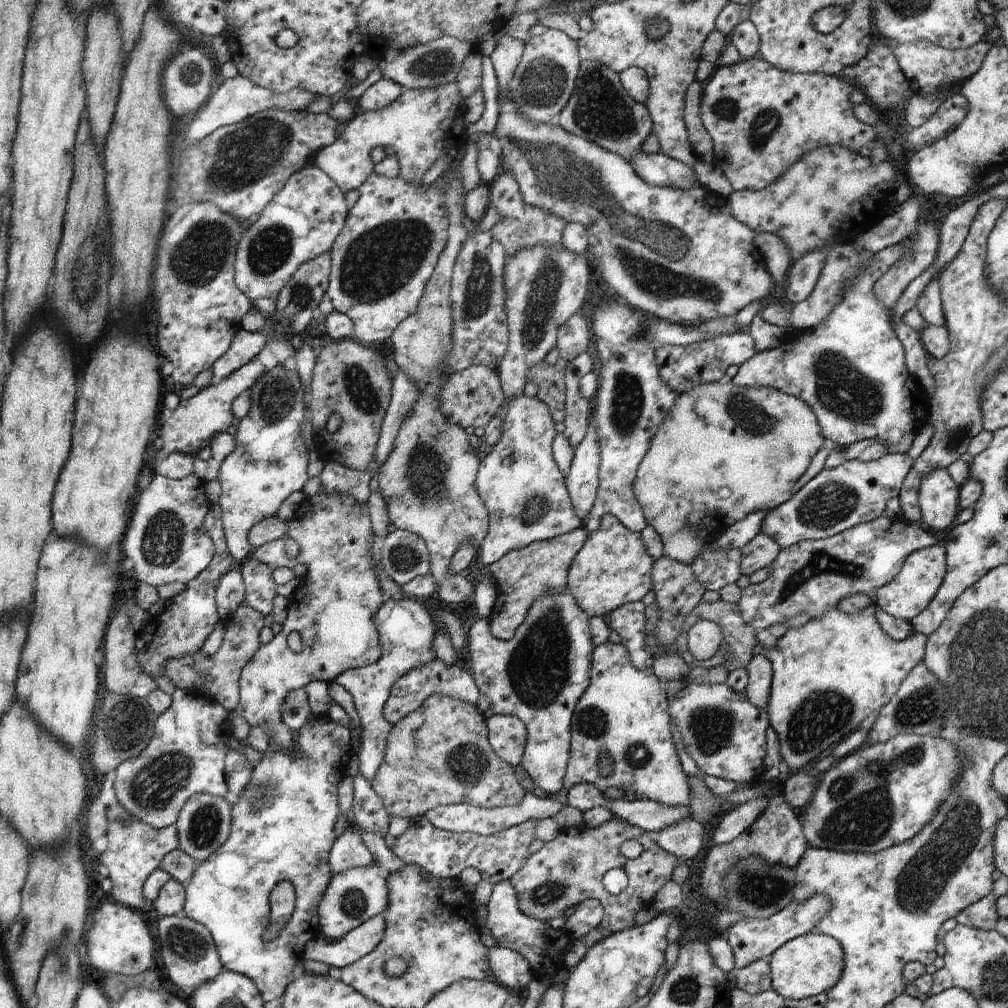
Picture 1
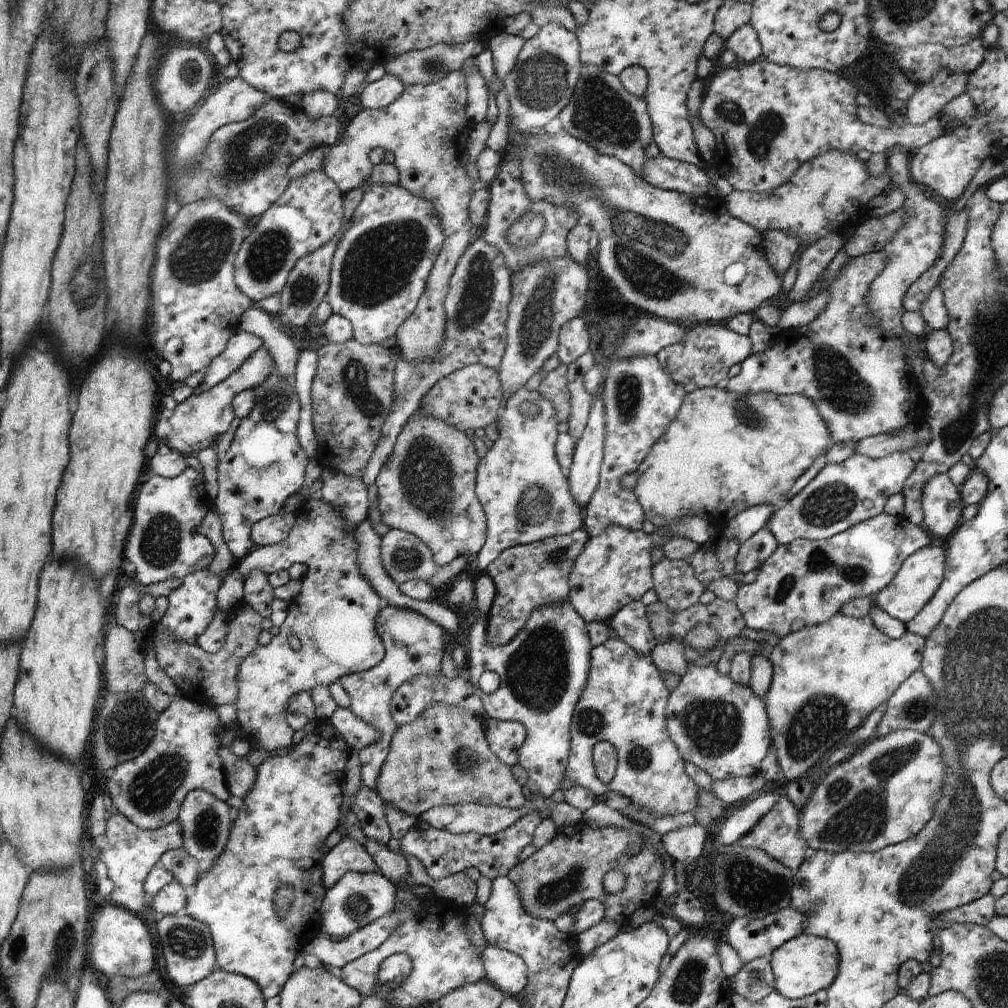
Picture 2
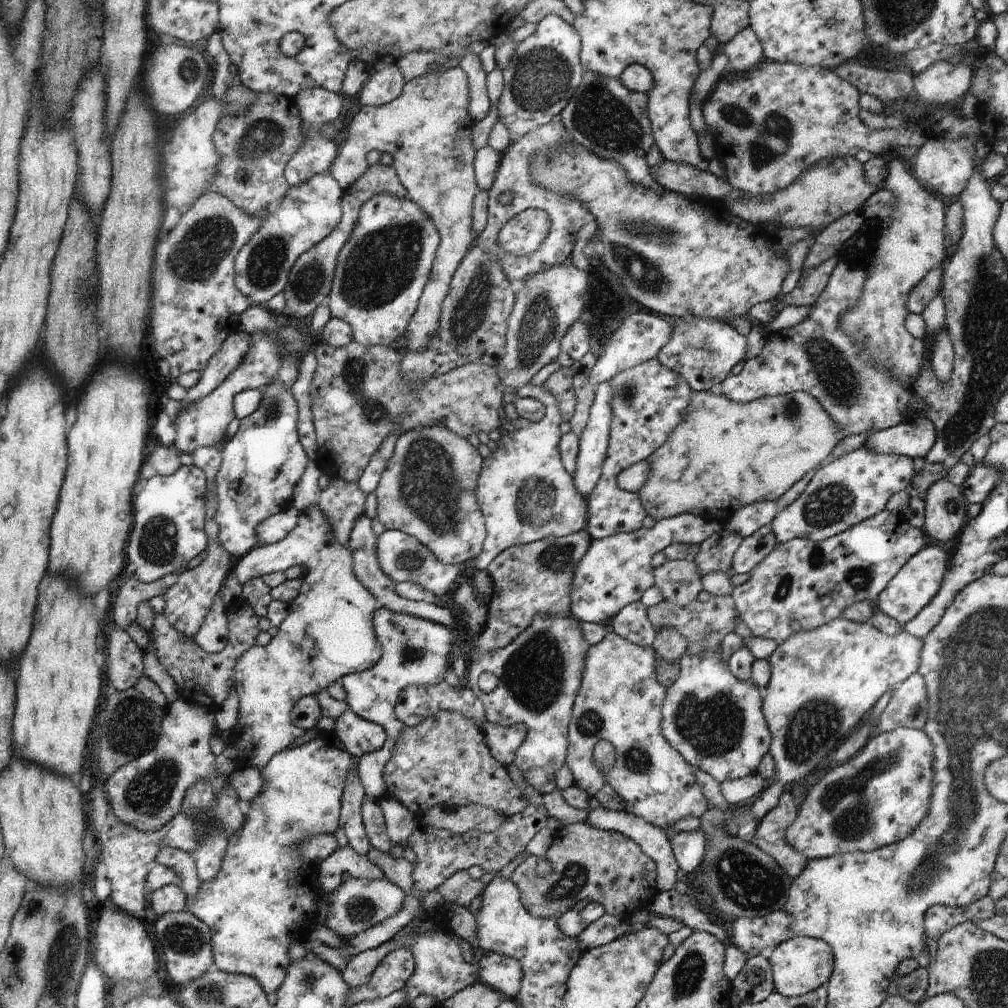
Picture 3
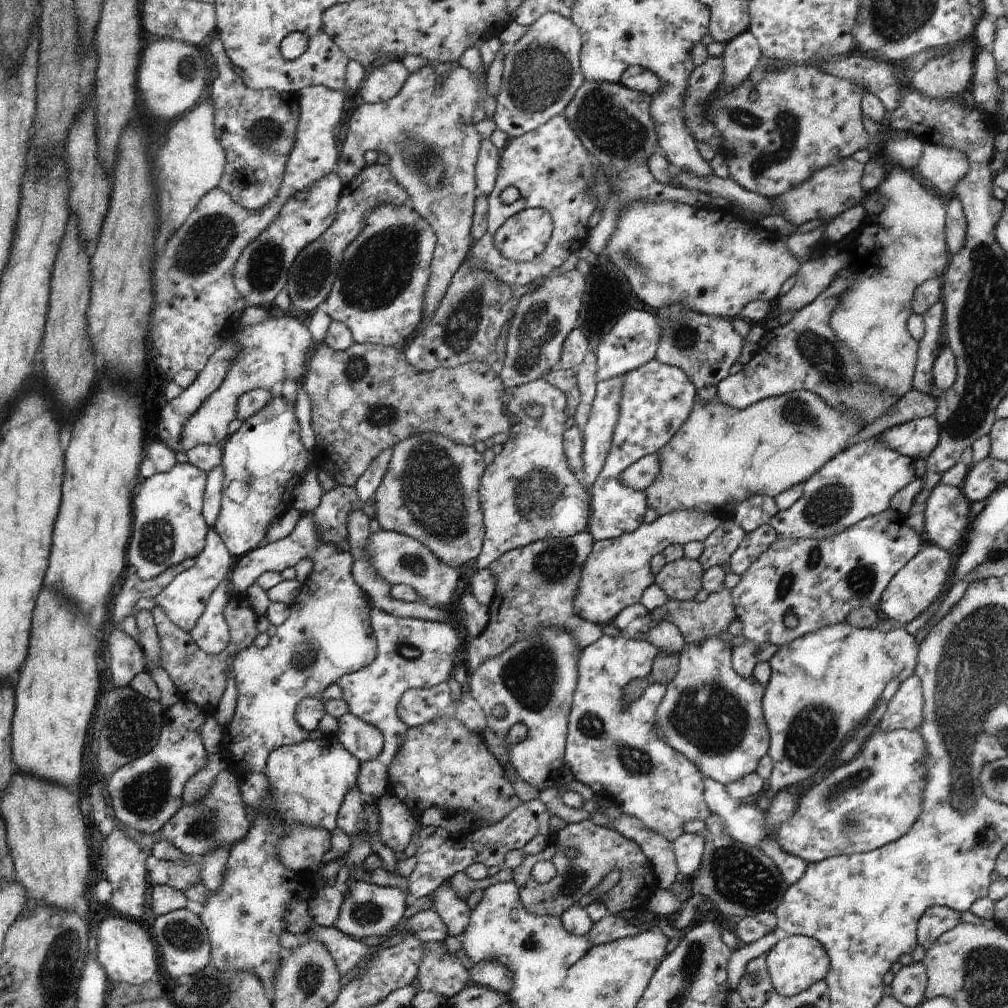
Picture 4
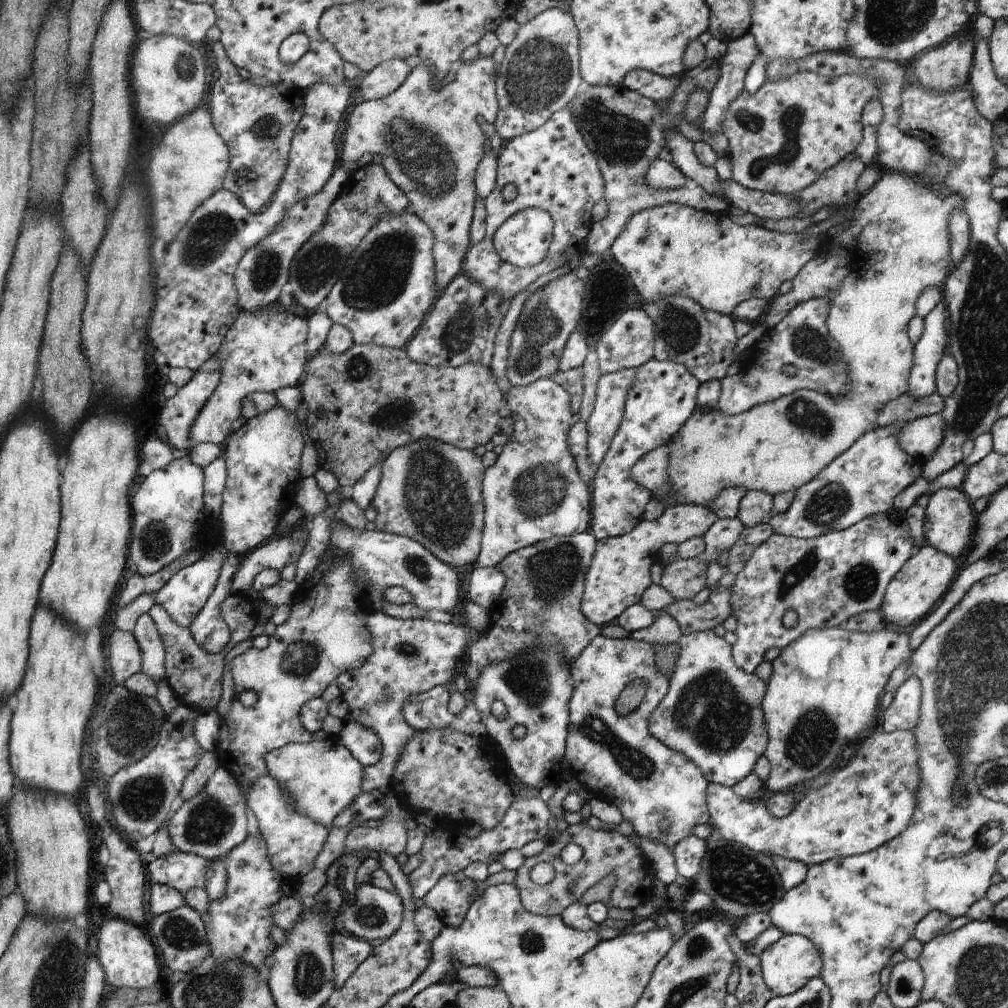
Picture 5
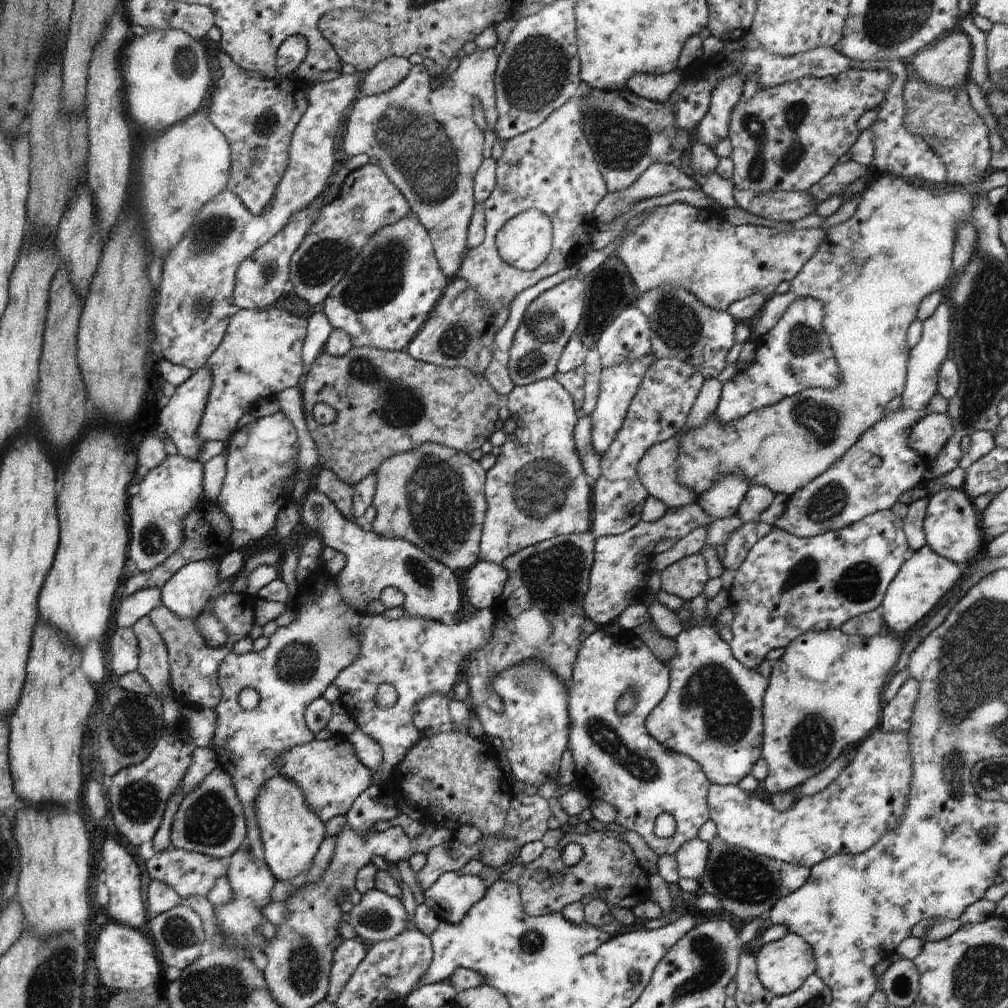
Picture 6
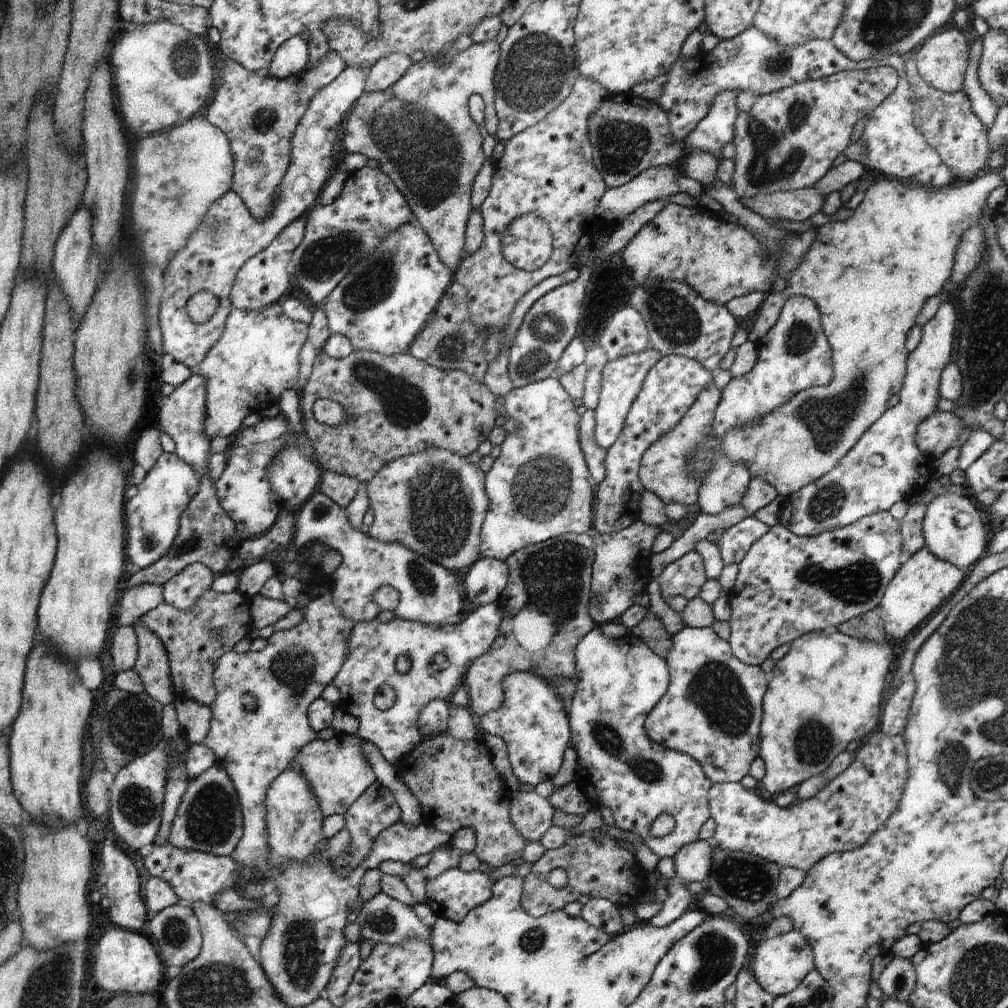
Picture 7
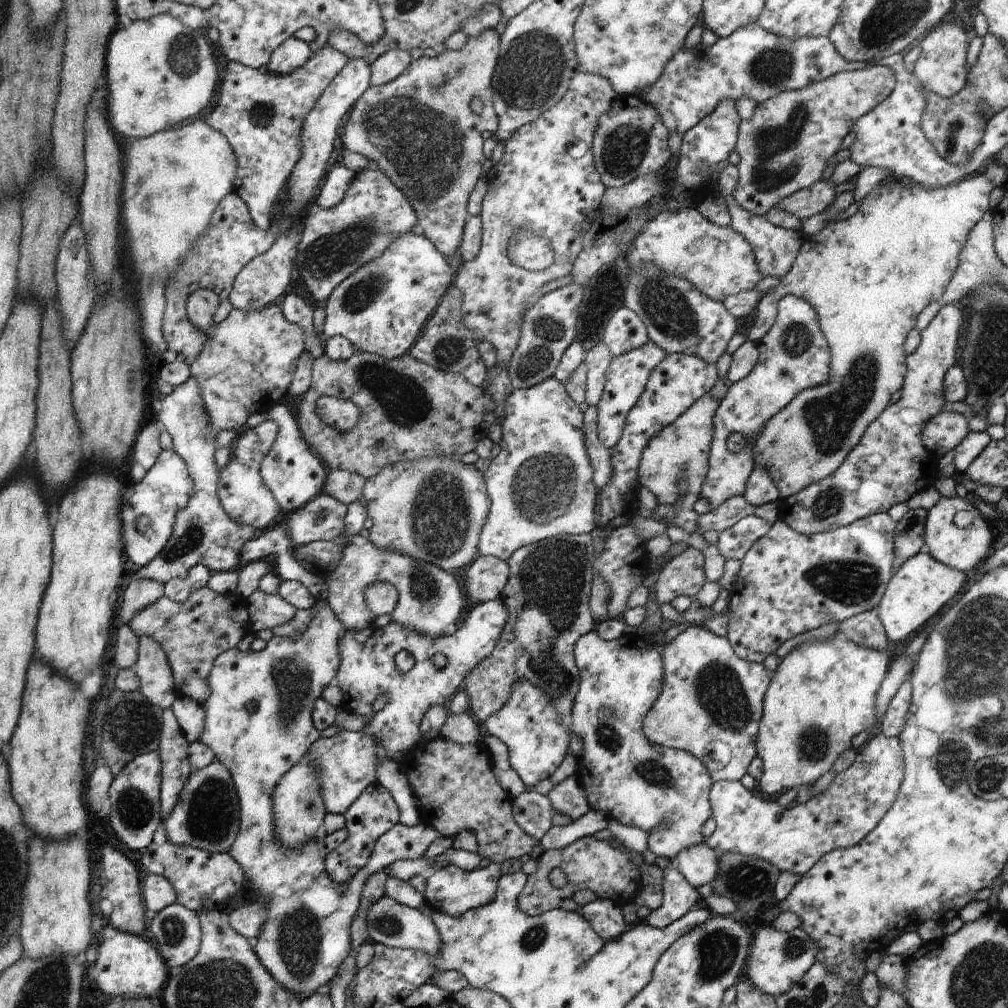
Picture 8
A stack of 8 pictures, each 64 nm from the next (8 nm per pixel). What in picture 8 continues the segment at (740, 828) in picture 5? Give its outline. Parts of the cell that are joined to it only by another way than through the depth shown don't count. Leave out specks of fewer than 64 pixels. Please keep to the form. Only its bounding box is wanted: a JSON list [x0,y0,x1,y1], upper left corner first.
[705,732,904,876]

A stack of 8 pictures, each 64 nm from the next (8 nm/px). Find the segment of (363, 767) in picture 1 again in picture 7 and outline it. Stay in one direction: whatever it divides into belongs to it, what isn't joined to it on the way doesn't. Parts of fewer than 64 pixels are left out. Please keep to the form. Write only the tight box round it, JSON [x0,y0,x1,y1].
[331,602,504,767]

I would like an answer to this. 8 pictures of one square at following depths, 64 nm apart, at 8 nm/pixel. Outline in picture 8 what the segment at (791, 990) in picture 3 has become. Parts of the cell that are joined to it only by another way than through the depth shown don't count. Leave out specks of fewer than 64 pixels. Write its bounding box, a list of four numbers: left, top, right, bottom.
[743,926,820,997]

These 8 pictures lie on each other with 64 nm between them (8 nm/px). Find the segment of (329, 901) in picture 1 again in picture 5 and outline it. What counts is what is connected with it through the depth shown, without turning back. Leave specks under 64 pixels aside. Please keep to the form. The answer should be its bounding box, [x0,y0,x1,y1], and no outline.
[340,883,403,943]

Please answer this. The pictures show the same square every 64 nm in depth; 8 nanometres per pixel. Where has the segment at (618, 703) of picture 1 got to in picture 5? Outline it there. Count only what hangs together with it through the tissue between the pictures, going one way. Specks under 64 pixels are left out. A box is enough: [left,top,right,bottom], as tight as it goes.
[565,634,710,851]

